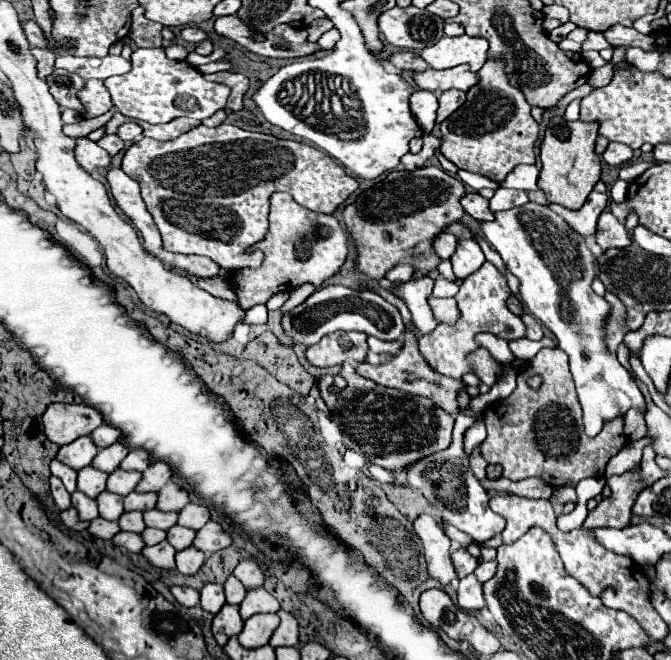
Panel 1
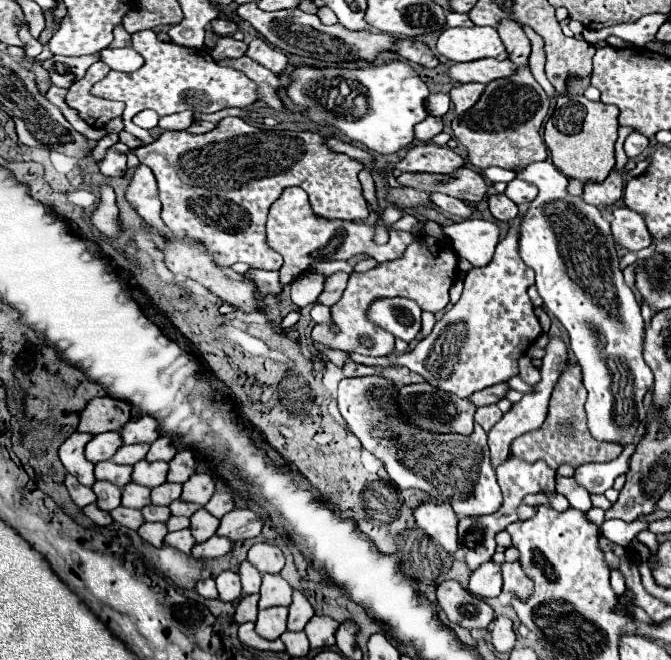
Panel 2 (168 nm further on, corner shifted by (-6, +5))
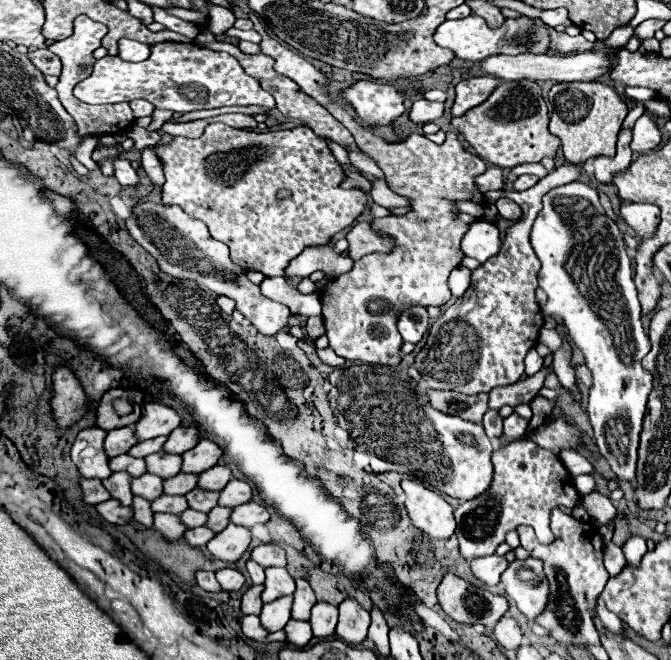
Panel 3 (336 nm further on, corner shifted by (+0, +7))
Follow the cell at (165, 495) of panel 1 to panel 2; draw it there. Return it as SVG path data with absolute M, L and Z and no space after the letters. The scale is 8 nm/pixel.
M194 474L188 482L184 482L182 500L204 506L214 492L216 492L216 480L212 474Z

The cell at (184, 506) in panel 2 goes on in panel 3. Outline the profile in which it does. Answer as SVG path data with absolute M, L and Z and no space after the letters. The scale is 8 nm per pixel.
M194 488L192 492L186 494L186 500L188 500L188 508L198 512L210 512L210 508L216 506L218 492L206 492L206 490Z

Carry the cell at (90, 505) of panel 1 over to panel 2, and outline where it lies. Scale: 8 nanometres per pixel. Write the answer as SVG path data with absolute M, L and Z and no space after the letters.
M98 480L94 486L92 486L92 490L96 492L96 496L98 496L98 506L102 508L102 510L114 510L116 506L120 506L122 502L120 502L120 488L116 486L116 484L112 484L112 482L104 482L104 480Z

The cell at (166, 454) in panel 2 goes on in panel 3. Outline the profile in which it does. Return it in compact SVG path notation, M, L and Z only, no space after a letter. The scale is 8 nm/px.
M176 428L168 440L164 442L162 446L162 452L168 452L168 454L182 454L186 452L188 448L192 448L194 444L198 442L198 430L196 428Z

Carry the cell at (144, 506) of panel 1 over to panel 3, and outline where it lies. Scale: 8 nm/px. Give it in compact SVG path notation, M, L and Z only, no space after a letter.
M180 472L164 482L164 494L170 494L170 496L184 496L194 488L196 488L196 474Z

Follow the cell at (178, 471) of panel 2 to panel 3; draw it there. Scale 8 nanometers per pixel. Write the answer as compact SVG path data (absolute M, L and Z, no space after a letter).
M204 438L194 448L186 450L182 454L182 472L200 474L206 468L212 468L220 456L222 456L222 450L214 442Z

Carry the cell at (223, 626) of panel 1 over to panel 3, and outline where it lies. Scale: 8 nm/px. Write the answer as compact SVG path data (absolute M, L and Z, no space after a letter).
M250 586L242 596L242 614L260 614L262 600L260 600L262 586Z

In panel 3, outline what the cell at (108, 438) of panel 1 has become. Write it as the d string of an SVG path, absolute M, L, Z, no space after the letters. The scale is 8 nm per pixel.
M148 402L144 406L144 416L140 416L138 424L134 424L134 434L138 440L150 440L156 436L168 436L174 428L178 428L182 418L162 402Z

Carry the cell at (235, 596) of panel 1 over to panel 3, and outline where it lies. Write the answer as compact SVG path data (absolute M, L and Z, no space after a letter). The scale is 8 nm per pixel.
M248 560L246 570L248 570L252 584L262 584L262 580L264 580L264 568L262 566L258 566L254 560Z

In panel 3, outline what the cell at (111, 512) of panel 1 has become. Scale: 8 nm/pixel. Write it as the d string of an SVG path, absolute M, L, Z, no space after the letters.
M142 474L138 478L132 478L130 482L130 490L134 496L142 496L148 502L156 500L162 494L162 478L154 476L154 474Z

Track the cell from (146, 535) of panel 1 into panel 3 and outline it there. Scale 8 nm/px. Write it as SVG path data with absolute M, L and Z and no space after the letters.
M184 510L178 518L180 518L180 522L182 522L186 528L196 528L196 526L204 526L204 524L206 524L206 514L194 512L194 510Z

